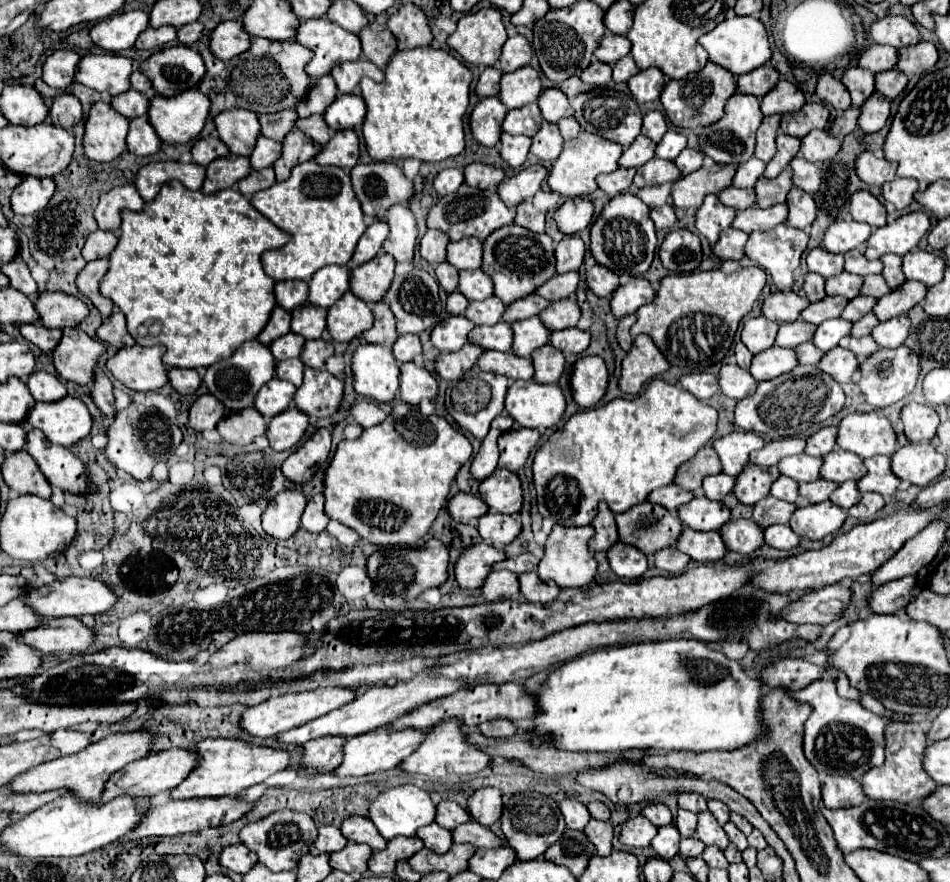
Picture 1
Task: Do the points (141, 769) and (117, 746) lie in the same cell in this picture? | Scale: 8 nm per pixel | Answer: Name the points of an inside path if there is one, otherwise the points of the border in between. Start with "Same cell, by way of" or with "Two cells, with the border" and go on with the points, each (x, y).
Two cells, with the border (97, 801), (104, 793), (108, 780), (118, 770), (127, 766), (130, 762), (145, 758), (151, 753)

